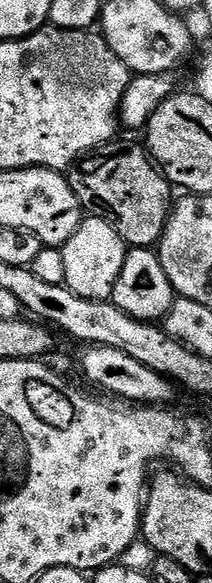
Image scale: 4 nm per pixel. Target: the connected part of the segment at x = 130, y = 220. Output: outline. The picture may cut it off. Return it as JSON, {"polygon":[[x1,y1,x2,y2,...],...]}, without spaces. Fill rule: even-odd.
{"polygon":[[109,142,101,144,99,148,95,148,93,152,89,152,80,157,71,168,67,169,66,175,68,177,68,184,74,190,74,194,78,198,81,209,89,216,97,216,102,218,106,222,110,222,110,226,114,226,114,230,118,230,118,234,124,240,124,243,129,248,152,248,153,246,159,245,162,234,164,233,164,227,168,221,168,214,172,211,172,205,174,203,173,185,170,183,167,176,164,175,163,171,154,163,147,147,143,143,140,144,120,144,121,142]]}

